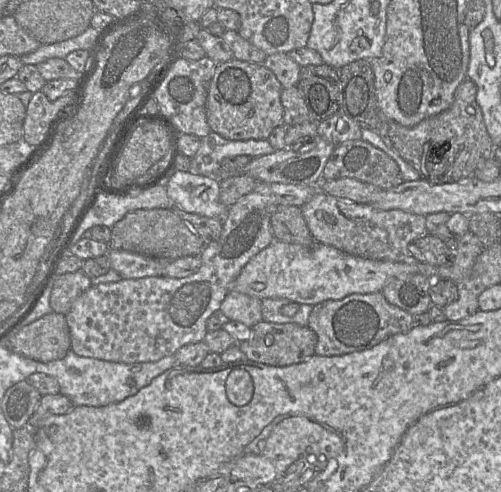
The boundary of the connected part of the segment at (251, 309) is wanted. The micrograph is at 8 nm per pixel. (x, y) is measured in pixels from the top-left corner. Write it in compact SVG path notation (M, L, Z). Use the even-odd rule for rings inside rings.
M229 291L220 305L220 311L232 321L252 328L262 320L262 301L236 291Z

